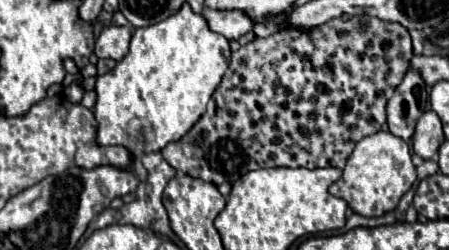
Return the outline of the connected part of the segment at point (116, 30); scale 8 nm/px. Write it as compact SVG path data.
M112 25L112 27L102 29L100 37L96 39L96 47L94 47L96 57L120 61L126 55L126 51L128 51L130 37L132 37L132 29L130 27Z

